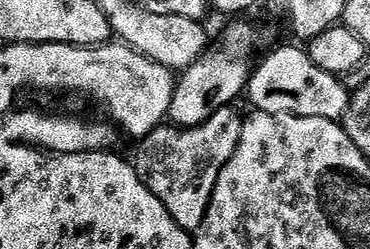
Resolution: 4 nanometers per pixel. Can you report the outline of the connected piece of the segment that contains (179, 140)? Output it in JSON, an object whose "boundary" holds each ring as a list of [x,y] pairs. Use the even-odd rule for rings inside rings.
{"boundary":[[[230,107],[215,111],[207,123],[190,129],[162,123],[155,131],[140,138],[138,145],[141,146],[137,149],[135,160],[139,179],[151,191],[151,195],[155,195],[155,199],[167,207],[171,219],[175,219],[175,223],[187,231],[195,231],[203,223],[219,171],[223,171],[227,159],[231,159],[231,155],[235,155],[235,147],[239,147],[243,117],[235,110]]]}

